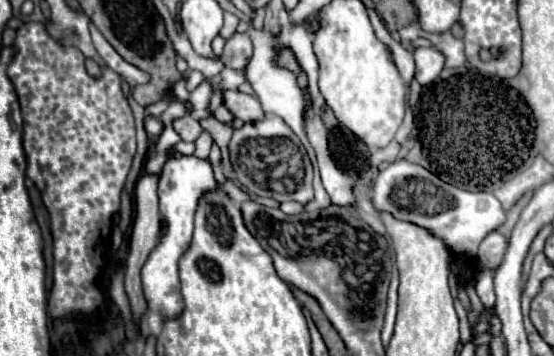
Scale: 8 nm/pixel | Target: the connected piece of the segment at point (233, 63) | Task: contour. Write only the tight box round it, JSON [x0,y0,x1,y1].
[220,34,252,70]

